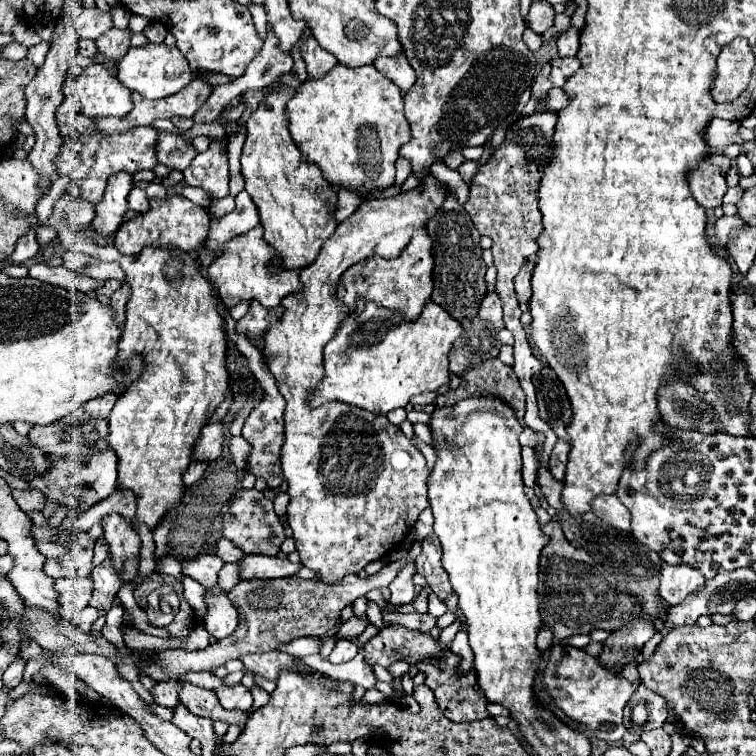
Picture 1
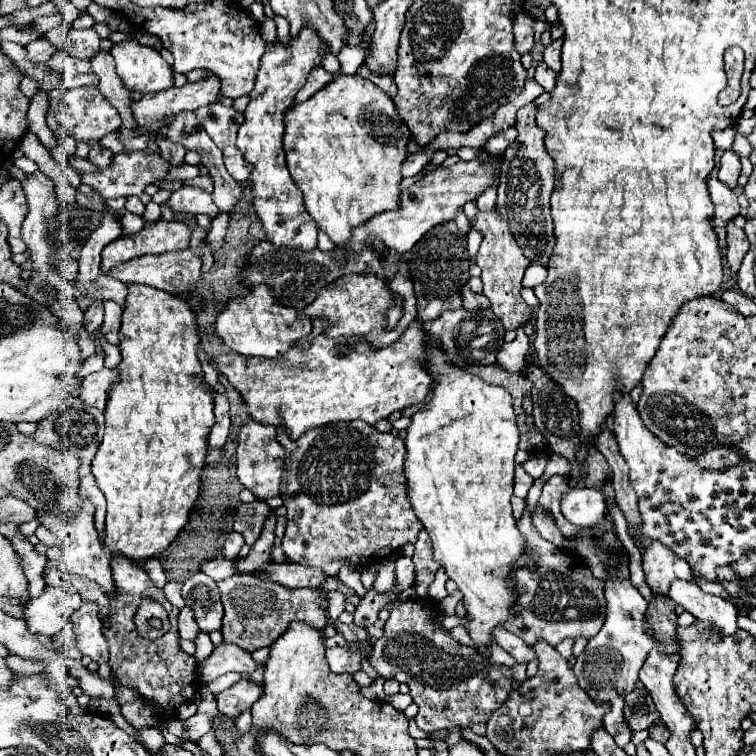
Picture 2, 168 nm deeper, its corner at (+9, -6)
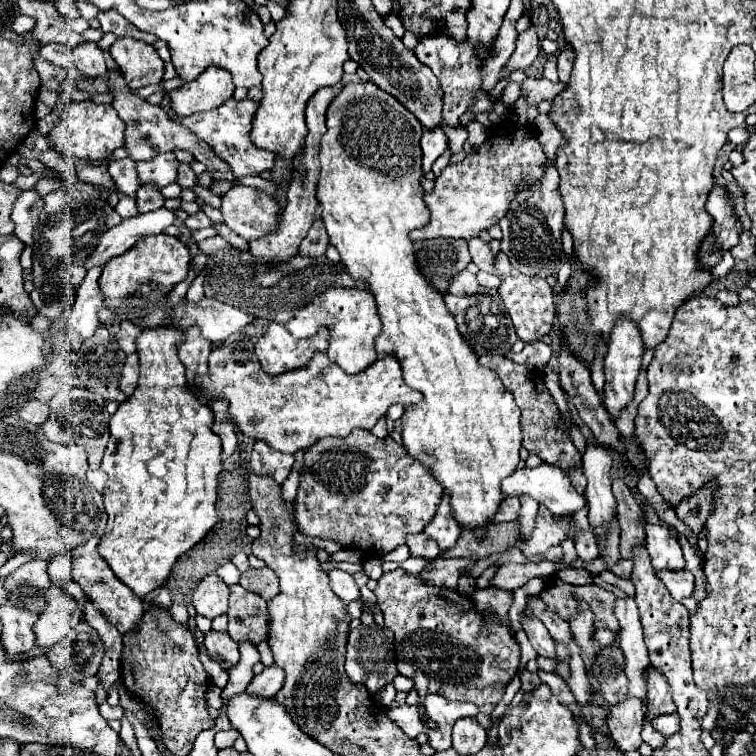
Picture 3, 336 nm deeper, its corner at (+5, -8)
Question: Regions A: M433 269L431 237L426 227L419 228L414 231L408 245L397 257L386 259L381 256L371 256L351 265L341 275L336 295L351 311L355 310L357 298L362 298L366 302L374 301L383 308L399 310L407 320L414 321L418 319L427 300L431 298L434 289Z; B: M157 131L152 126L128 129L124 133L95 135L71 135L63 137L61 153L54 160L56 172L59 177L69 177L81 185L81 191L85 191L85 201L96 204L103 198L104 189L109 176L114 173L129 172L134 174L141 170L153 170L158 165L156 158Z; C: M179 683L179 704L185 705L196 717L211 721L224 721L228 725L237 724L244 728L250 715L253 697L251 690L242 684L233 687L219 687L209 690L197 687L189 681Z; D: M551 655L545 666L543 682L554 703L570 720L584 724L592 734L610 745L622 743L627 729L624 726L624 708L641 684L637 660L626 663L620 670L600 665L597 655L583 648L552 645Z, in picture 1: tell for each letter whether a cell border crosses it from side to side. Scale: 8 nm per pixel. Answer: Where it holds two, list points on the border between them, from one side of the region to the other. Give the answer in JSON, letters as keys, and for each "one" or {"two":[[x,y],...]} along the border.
{"A":"one","B":"one","C":{"two":[[214,690],[218,702],[225,708],[249,712]]},"D":"one"}

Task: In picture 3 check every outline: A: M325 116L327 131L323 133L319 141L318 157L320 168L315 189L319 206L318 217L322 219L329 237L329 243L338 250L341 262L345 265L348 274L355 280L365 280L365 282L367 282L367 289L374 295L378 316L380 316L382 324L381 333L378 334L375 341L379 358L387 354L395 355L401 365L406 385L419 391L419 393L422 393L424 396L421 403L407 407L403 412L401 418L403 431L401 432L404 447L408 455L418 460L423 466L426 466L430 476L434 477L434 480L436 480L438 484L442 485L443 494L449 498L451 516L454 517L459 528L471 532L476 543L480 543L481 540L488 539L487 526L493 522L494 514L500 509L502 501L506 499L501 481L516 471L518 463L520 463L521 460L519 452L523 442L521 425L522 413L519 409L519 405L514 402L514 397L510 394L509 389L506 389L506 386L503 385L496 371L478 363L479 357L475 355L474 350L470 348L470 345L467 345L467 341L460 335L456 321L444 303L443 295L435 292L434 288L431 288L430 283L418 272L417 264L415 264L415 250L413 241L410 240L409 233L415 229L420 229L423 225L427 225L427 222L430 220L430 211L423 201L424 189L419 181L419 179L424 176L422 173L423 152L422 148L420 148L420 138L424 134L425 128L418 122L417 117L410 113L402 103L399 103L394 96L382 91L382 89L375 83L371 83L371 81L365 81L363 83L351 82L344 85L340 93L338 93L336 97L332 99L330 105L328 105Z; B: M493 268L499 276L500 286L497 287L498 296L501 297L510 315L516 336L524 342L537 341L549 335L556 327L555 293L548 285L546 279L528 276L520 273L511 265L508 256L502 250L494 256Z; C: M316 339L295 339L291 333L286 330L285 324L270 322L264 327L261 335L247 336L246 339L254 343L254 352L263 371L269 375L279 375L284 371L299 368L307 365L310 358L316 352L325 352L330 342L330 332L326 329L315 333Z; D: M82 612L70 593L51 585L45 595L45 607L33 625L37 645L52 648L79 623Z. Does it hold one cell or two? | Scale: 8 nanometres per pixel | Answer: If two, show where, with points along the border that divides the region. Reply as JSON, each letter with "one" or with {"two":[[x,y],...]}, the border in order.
{"A":"one","B":"one","C":"one","D":"one"}

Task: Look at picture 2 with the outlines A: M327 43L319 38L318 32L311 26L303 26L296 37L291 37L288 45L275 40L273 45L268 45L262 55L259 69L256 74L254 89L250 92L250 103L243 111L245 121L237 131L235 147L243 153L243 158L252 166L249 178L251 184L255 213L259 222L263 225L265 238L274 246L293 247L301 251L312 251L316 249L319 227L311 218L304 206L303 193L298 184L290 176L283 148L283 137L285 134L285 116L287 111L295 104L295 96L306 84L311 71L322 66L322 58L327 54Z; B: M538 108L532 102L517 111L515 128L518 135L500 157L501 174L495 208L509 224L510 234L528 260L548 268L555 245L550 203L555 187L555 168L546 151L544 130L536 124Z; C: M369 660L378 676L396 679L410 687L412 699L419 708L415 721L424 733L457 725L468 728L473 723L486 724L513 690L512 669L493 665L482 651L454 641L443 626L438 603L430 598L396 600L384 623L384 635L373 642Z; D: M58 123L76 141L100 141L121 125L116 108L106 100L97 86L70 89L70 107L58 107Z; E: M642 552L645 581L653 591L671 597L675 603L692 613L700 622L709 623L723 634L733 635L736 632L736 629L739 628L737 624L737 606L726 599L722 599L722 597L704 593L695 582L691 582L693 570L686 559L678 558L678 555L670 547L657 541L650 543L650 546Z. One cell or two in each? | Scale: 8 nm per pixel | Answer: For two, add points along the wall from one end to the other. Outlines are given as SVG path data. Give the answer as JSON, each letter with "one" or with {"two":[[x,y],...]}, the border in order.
{"A":"one","B":"one","C":"one","D":"one","E":{"two":[[690,582],[676,578],[669,585],[667,594]]}}

